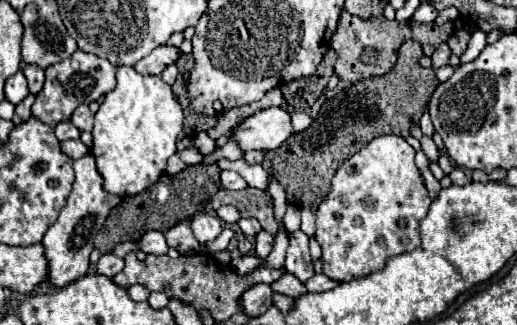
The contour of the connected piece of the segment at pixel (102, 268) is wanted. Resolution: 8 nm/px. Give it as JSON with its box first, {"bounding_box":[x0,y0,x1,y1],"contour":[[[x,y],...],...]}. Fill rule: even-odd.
{"bounding_box":[96,254,124,276],"contour":[[[104,254],[100,260],[98,260],[98,266],[96,266],[96,274],[102,274],[102,276],[116,276],[120,270],[124,268],[124,260],[118,258],[118,256],[112,256],[112,254]]]}

